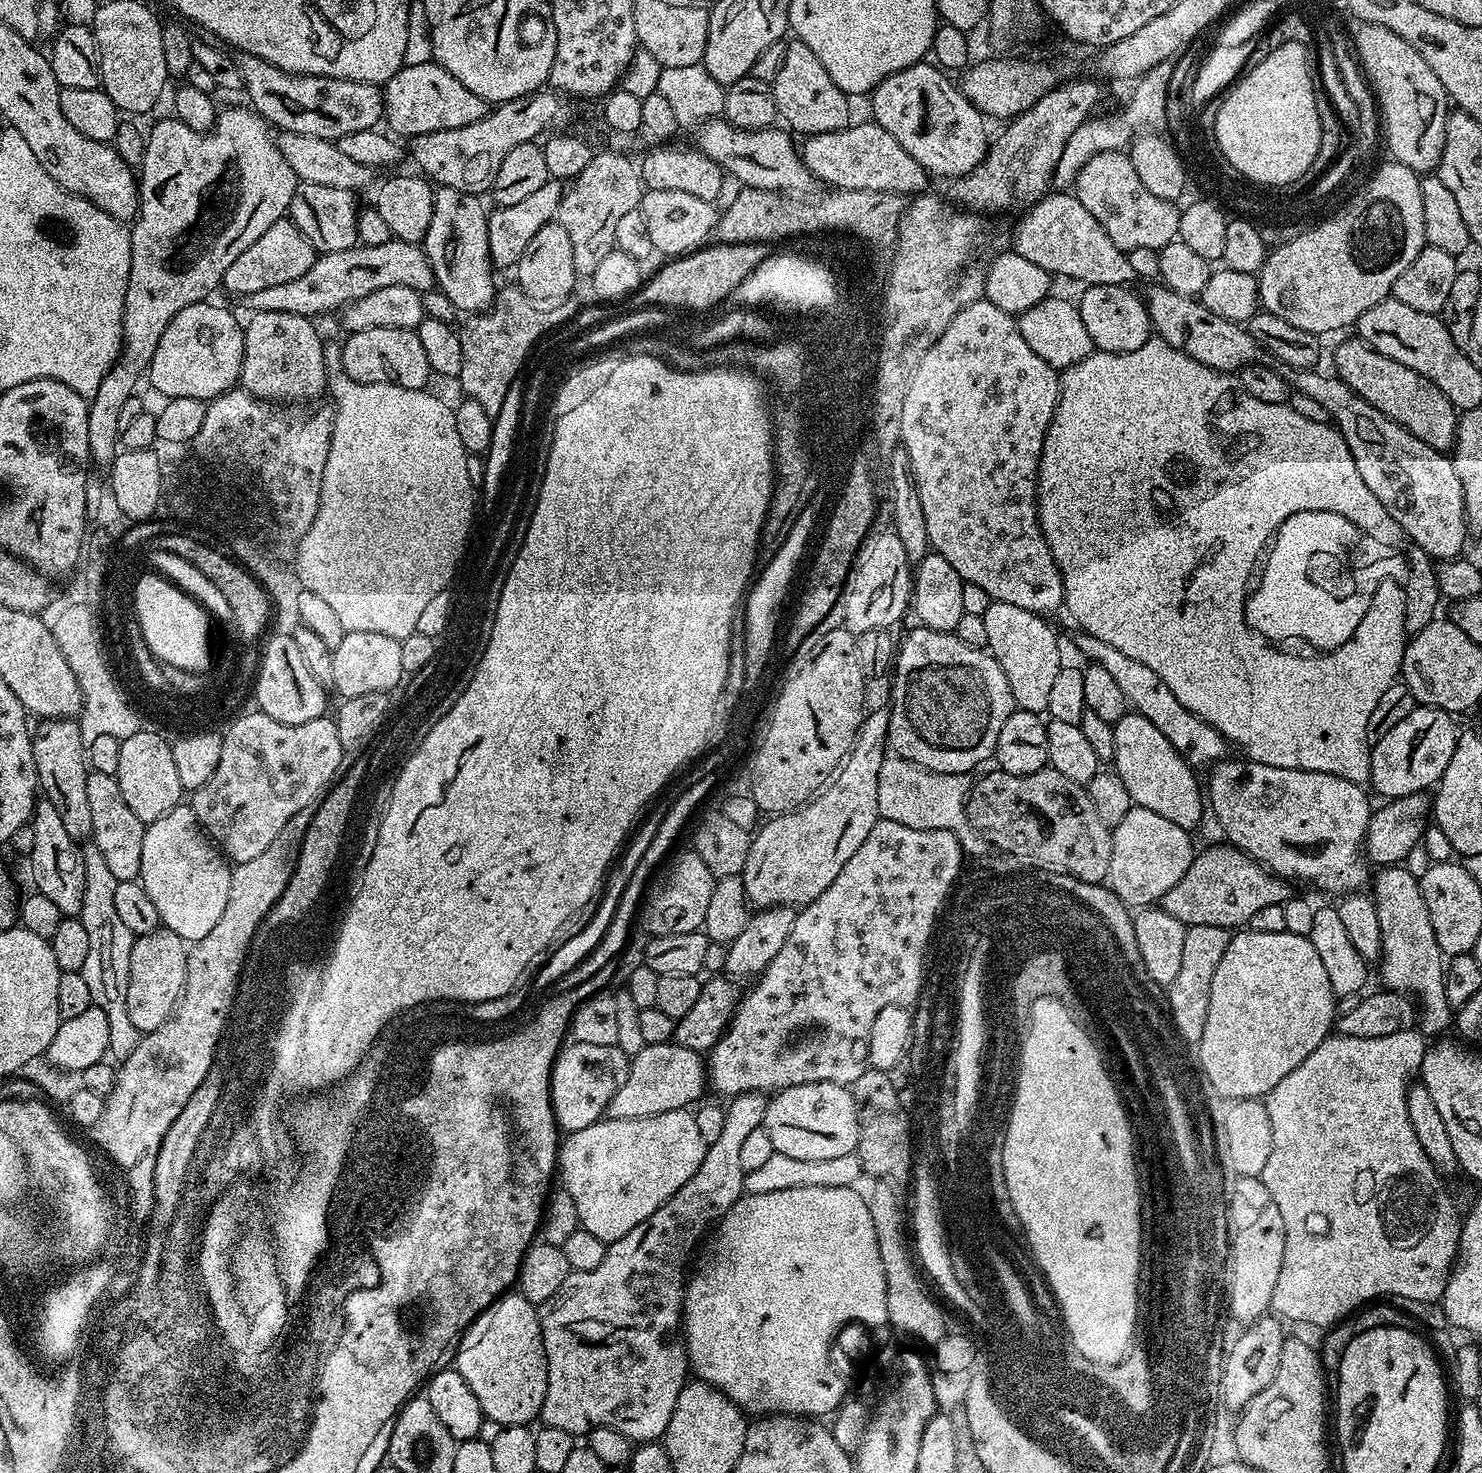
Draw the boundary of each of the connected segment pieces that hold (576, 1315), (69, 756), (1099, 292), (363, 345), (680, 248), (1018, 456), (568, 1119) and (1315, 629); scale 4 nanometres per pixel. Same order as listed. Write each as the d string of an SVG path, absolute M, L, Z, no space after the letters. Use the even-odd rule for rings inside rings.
M744 1092L740 1096L729 1099L724 1108L726 1122L722 1125L722 1135L718 1137L718 1142L708 1145L706 1154L702 1158L702 1166L698 1166L694 1178L690 1178L690 1182L686 1182L686 1186L682 1186L682 1190L678 1190L678 1194L674 1194L663 1206L658 1210L654 1210L654 1214L649 1218L647 1224L634 1226L634 1230L630 1230L630 1234L626 1234L624 1237L618 1238L613 1244L607 1245L604 1250L602 1263L594 1266L594 1270L589 1272L569 1272L566 1282L562 1282L562 1286L558 1286L558 1290L545 1304L539 1305L540 1337L544 1343L544 1357L548 1363L546 1398L542 1402L539 1414L543 1427L566 1430L577 1438L583 1437L594 1428L618 1430L618 1434L622 1434L626 1439L633 1442L656 1442L663 1437L666 1426L670 1426L670 1414L674 1414L674 1406L678 1402L678 1394L682 1394L685 1383L690 1376L688 1350L684 1346L682 1335L684 1289L686 1287L686 1272L684 1276L684 1267L687 1266L688 1259L691 1258L692 1251L696 1248L696 1243L704 1235L707 1237L710 1229L713 1226L719 1225L720 1219L728 1213L730 1206L734 1206L734 1202L738 1202L740 1197L745 1195L745 1172L742 1170L741 1165L742 1145L753 1130L764 1127L764 1115L766 1114L768 1101L769 1097L759 1092Z
M72 718L41 719L32 732L32 753L39 791L43 799L54 802L66 834L77 842L91 837L94 818L90 818L90 801L86 795L86 778L90 765L86 759L86 736L79 723Z
M1090 284L1083 289L1084 293L1081 294L1080 300L1078 299L1078 307L1082 314L1082 322L1090 333L1093 349L1101 352L1129 352L1138 350L1138 346L1146 346L1146 342L1153 339L1154 329L1147 303L1141 297L1139 300L1132 290L1131 287L1122 284Z
M362 330L351 333L347 337L344 349L340 352L340 364L343 375L349 376L359 384L386 382L394 386L406 386L410 390L429 387L428 379L434 373L430 362L426 362L426 350L422 350L422 342L418 342L413 330Z
M683 190L645 191L639 209L642 214L646 214L646 226L656 252L665 258L687 256L707 245L718 219L713 201L694 198L694 194L686 194Z
M986 299L975 300L970 306L966 306L946 326L942 338L926 350L922 362L918 362L918 370L910 378L910 390L906 390L906 398L902 405L902 418L900 419L899 443L909 456L911 476L916 484L918 501L922 504L922 512L926 518L926 533L929 534L931 551L938 553L958 574L965 584L982 586L991 600L998 602L1010 602L1010 606L1022 606L1022 610L1030 610L1037 614L1049 614L1048 612L1061 611L1064 608L1064 575L1060 573L1060 567L1054 562L1054 554L1046 542L1046 538L1040 529L1040 513L1036 506L1036 483L1040 473L1040 459L1042 458L1042 446L1052 425L1054 410L1058 406L1060 397L1060 377L1057 369L1051 368L1034 350L1030 350L1026 338L1016 325L1017 317L1006 310L998 310Z
M572 1042L561 1047L556 1062L552 1066L552 1112L556 1116L557 1125L565 1133L577 1132L601 1119L607 1113L608 1104L614 1098L618 1086L626 1078L629 1063L629 1056L614 1044L586 1046Z
M1296 508L1296 512L1288 512L1276 528L1266 530L1264 544L1260 544L1260 552L1256 552L1256 560L1268 560L1264 580L1252 576L1252 572L1248 572L1248 580L1244 580L1240 620L1244 620L1248 636L1264 640L1264 645L1272 648L1272 652L1280 652L1280 656L1300 656L1300 652L1336 656L1336 652L1356 640L1356 632L1360 632L1360 624L1372 613L1380 588L1384 588L1384 584L1397 584L1387 569L1387 560L1402 551L1400 540L1399 535L1379 536L1368 532L1364 524L1356 524L1352 516L1336 512L1336 508Z

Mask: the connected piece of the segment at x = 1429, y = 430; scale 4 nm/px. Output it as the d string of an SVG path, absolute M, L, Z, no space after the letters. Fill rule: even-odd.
M1359 338L1344 340L1336 348L1335 375L1339 376L1350 390L1354 390L1370 406L1382 410L1386 418L1398 422L1414 438L1422 438L1426 446L1447 453L1456 442L1456 422L1458 409L1430 382L1430 378L1422 378L1410 366L1402 366L1402 362L1394 362L1394 358L1386 358L1386 354L1378 354L1369 344Z

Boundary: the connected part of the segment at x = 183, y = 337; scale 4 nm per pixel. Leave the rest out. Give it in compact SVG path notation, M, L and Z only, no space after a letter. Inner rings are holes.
M201 302L194 306L186 306L182 310L178 310L178 314L174 314L174 318L170 322L170 326L166 326L162 338L158 338L158 350L154 350L154 358L150 362L146 373L147 383L152 383L152 388L156 392L161 392L161 397L173 400L174 398L198 398L205 402L217 400L223 392L230 391L231 388L237 387L240 379L240 371L242 370L242 358L244 357L244 329L241 321L236 321L236 316L228 308L219 308L213 302Z

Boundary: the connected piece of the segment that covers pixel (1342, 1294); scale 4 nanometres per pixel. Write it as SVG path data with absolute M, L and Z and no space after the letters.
M1405 1030L1382 1038L1330 1034L1318 1046L1318 1050L1314 1050L1314 1054L1310 1054L1310 1058L1302 1062L1302 1066L1294 1066L1294 1070L1290 1070L1290 1074L1286 1074L1286 1078L1282 1078L1282 1082L1278 1082L1278 1086L1268 1092L1264 1105L1266 1114L1270 1114L1270 1126L1274 1130L1274 1146L1270 1150L1270 1158L1266 1161L1262 1179L1266 1190L1270 1190L1270 1198L1274 1198L1274 1202L1278 1202L1278 1210L1282 1210L1286 1234L1282 1270L1278 1272L1278 1286L1274 1286L1272 1295L1271 1311L1277 1317L1285 1321L1297 1320L1300 1324L1317 1324L1324 1330L1340 1323L1361 1306L1377 1298L1401 1296L1404 1300L1439 1301L1443 1297L1444 1287L1448 1285L1448 1277L1452 1274L1452 1265L1456 1262L1460 1246L1462 1216L1461 1213L1456 1213L1456 1204L1440 1181L1443 1180L1441 1173L1437 1172L1426 1150L1422 1150L1422 1142L1418 1142L1418 1134L1410 1124L1410 1114L1406 1106L1409 1084L1413 1079L1411 1076L1414 1076L1424 1061L1424 1041L1425 1037L1416 1030Z

